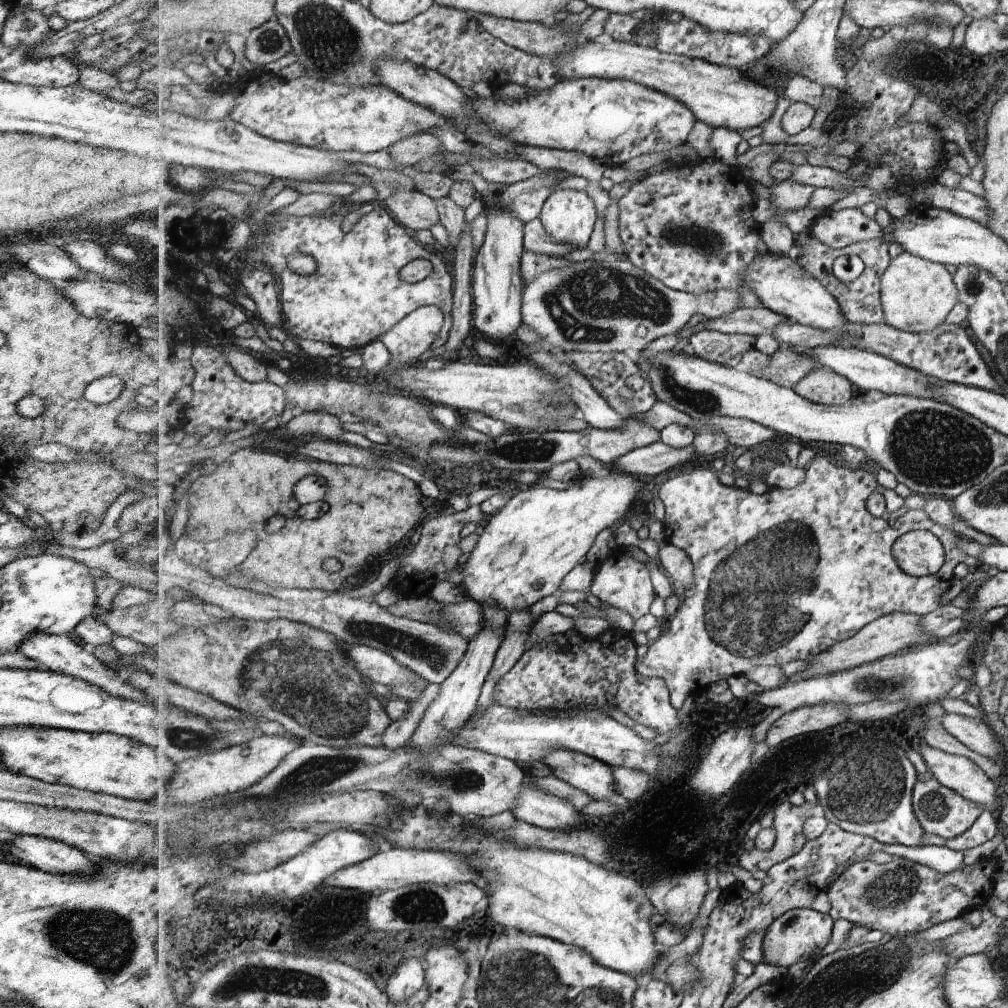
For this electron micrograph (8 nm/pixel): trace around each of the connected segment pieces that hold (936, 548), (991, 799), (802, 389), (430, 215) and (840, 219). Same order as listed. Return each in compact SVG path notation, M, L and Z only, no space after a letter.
M909 531L894 544L898 565L914 577L939 572L945 564L946 555L944 544L931 531Z
M921 743L920 754L926 763L927 770L939 779L946 787L962 794L965 798L983 805L993 813L997 802L997 788L992 779L972 758L956 755L935 748L929 743Z
M825 367L813 369L793 389L803 398L824 405L843 405L853 396L853 383Z
M397 188L383 203L408 229L429 230L440 223L436 200L416 189Z
M859 208L831 210L819 217L811 227L816 237L833 249L842 249L861 240L875 240L884 235L884 228Z

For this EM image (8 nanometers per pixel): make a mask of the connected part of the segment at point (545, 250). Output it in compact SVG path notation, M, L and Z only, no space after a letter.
M540 217L526 223L525 249L546 257L564 257L575 252L576 246L553 238Z

